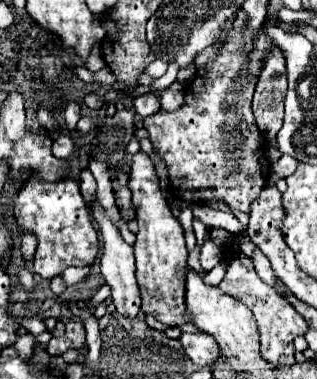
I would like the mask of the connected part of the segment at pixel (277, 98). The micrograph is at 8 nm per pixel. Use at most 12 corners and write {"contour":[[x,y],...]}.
{"contour":[[285,56],[265,60],[253,96],[259,130],[275,138],[287,92]]}

